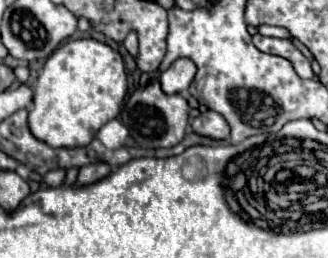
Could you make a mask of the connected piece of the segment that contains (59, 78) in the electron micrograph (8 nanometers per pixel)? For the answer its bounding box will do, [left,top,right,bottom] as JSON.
[28,38,128,148]

